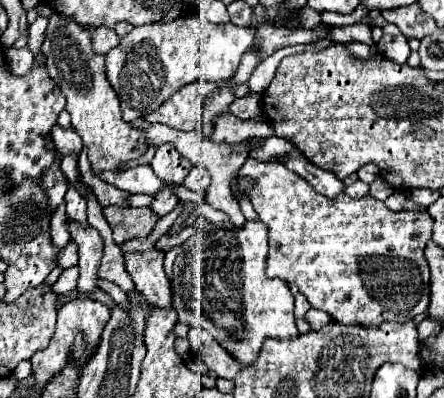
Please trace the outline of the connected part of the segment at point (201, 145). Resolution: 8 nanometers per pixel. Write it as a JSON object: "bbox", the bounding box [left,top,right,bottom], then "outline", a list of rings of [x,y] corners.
{"bbox":[145,124,263,226],"outline":[[[151,124],[151,126],[145,130],[145,146],[147,146],[147,148],[151,148],[151,146],[161,146],[161,144],[165,144],[165,142],[171,142],[171,144],[177,148],[177,152],[183,154],[185,158],[189,158],[195,166],[201,164],[201,166],[205,166],[205,168],[209,170],[209,174],[211,174],[211,186],[209,186],[207,202],[209,202],[213,208],[217,208],[217,210],[229,214],[229,218],[231,218],[231,222],[233,222],[235,226],[243,226],[245,216],[243,216],[243,212],[241,212],[241,208],[239,208],[239,202],[237,202],[235,196],[231,194],[229,182],[231,182],[233,176],[237,176],[237,172],[239,172],[239,168],[243,166],[243,162],[247,160],[251,148],[255,148],[257,144],[261,144],[263,138],[251,138],[251,140],[241,142],[241,144],[225,144],[225,142],[213,142],[209,136],[201,134],[201,128],[197,128],[197,130],[193,130],[193,132],[179,132],[179,130],[173,130],[173,128],[165,126],[165,124]]]}

